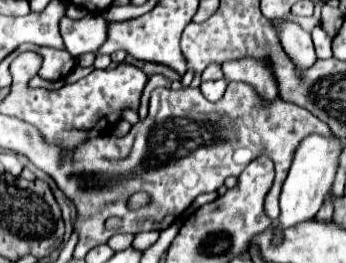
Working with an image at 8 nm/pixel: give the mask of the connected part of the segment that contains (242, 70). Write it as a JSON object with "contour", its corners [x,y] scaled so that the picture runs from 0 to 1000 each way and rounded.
{"contour":[[[714,217],[702,232],[650,232],[645,278],[662,308],[702,308],[731,323],[760,376],[795,376],[806,361],[795,285],[783,278],[783,247],[772,247],[772,232],[749,240],[731,217]]]}

